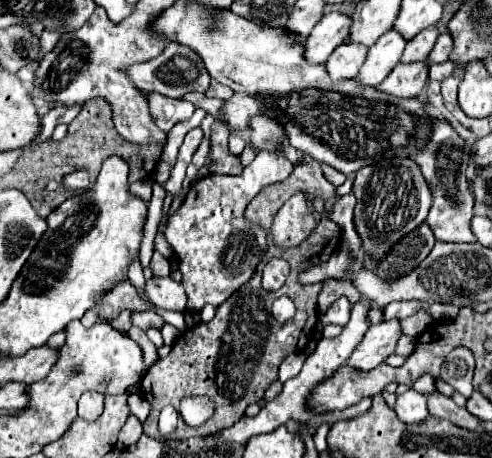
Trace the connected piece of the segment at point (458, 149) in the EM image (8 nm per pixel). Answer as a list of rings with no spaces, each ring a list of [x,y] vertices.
[[[434,120],[434,132],[430,142],[418,154],[412,154],[412,160],[420,166],[432,194],[430,214],[426,218],[436,240],[442,242],[476,242],[474,232],[470,230],[470,220],[474,216],[474,196],[470,180],[466,178],[466,168],[470,164],[470,154],[466,154],[466,142],[452,130],[446,120]]]

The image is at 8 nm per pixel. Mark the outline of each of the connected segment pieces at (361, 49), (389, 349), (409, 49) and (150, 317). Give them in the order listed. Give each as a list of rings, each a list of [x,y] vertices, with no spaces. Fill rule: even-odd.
[[[348,42],[348,44],[340,44],[330,58],[326,60],[326,68],[332,76],[332,80],[340,80],[340,78],[356,78],[358,70],[362,68],[362,62],[366,60],[368,54],[368,46],[362,46],[358,42]]]
[[[386,320],[382,324],[370,326],[364,334],[360,346],[348,358],[348,366],[358,370],[372,370],[382,364],[390,354],[394,354],[398,338],[402,336],[400,320]]]
[[[430,26],[430,30],[422,30],[422,34],[416,34],[416,36],[408,42],[408,46],[406,46],[404,54],[402,54],[402,62],[426,60],[428,54],[430,54],[430,50],[434,48],[438,36],[440,36],[440,32],[438,32],[436,26]]]
[[[132,312],[130,318],[132,318],[132,324],[142,328],[142,330],[148,330],[152,326],[154,328],[162,328],[162,324],[164,324],[164,320],[154,312]]]

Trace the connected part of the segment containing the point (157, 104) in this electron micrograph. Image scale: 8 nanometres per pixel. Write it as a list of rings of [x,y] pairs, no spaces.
[[[148,94],[148,106],[150,106],[152,118],[156,120],[156,126],[164,132],[170,132],[170,128],[176,122],[188,120],[196,110],[192,102],[166,98],[162,94]]]

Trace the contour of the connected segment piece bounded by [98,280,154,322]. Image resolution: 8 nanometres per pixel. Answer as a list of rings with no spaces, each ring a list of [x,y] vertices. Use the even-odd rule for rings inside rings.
[[[126,280],[114,286],[98,304],[100,320],[104,318],[104,322],[114,320],[122,310],[154,310],[154,306],[146,300],[140,300],[136,288]]]

